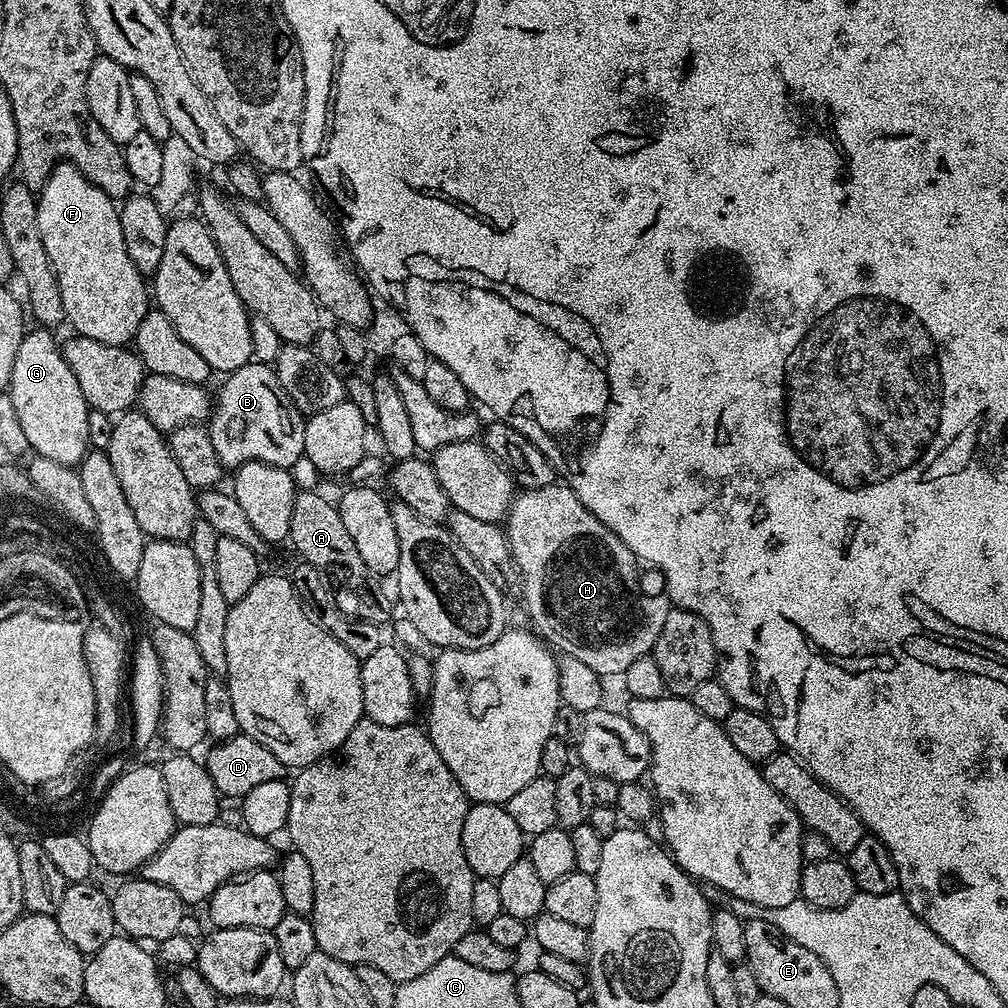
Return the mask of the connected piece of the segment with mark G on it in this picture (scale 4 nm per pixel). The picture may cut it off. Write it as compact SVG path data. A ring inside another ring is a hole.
M48 330L35 331L27 333L14 358L10 385L14 410L18 410L22 431L28 436L28 447L35 455L72 466L83 460L86 451L86 405L82 390L76 388L74 374L68 372L61 349L52 348L53 333Z

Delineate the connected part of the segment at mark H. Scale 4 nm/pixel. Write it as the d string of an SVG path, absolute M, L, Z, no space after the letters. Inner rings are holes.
M557 482L550 486L542 486L541 488L525 488L513 499L511 506L508 508L506 517L506 531L508 541L510 542L510 550L516 559L516 570L518 573L518 584L522 589L524 587L524 600L528 603L528 612L532 615L532 620L536 623L535 631L553 649L559 650L565 656L573 656L578 658L578 662L586 662L586 666L590 666L590 670L594 670L601 678L609 678L608 676L623 677L626 666L631 666L643 656L649 655L653 646L658 642L658 634L662 634L662 622L666 622L666 614L670 607L667 599L661 600L644 600L644 596L640 593L640 572L638 561L634 553L625 546L622 538L618 538L607 528L602 522L598 522L598 518L594 518L594 514L590 514L590 510L586 510L586 506L582 506L582 502L571 488L563 482Z

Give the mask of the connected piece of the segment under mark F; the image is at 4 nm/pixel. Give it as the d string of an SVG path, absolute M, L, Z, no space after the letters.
M61 162L49 174L44 189L38 194L36 205L38 231L42 233L42 246L46 246L50 266L62 290L62 306L67 323L72 323L76 327L73 329L86 338L95 338L110 346L131 345L142 318L146 318L150 311L150 288L134 262L130 262L130 254L126 254L117 201L94 186L73 164Z

